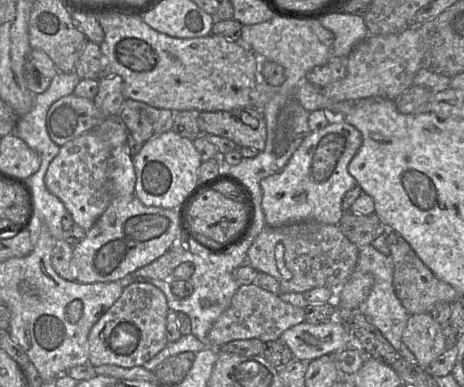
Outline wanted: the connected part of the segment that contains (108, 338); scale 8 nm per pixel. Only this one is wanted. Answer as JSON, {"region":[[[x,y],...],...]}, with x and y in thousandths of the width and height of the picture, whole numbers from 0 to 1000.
{"region":[[[289,729],[265,744],[261,765],[205,835],[190,868],[190,938],[203,948],[250,943],[308,946],[362,886],[358,824],[364,804],[353,757],[319,731]]]}

